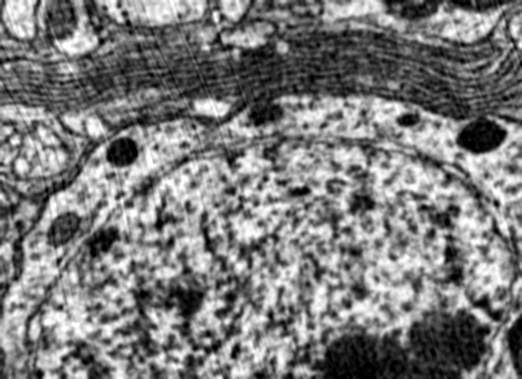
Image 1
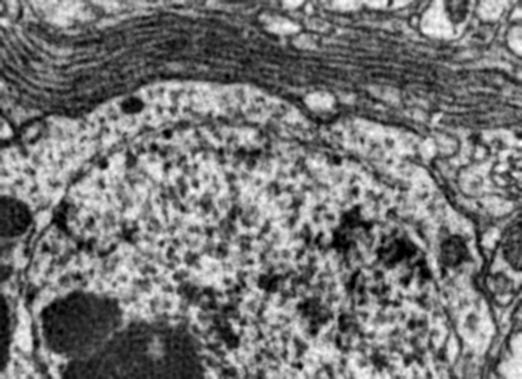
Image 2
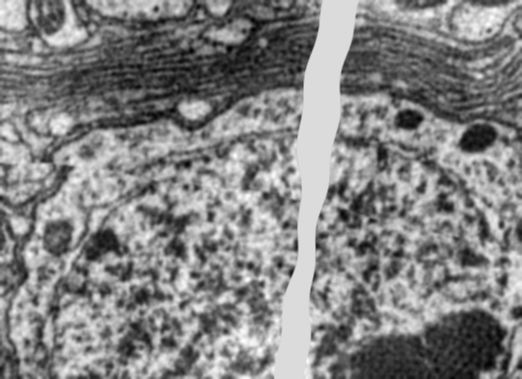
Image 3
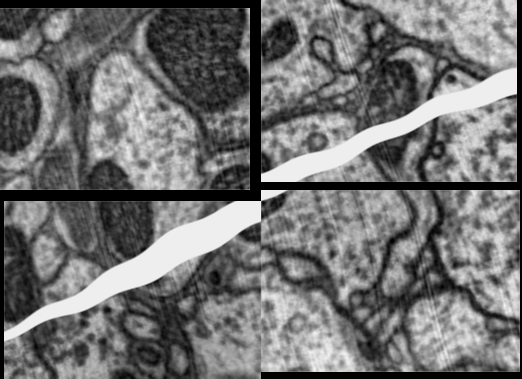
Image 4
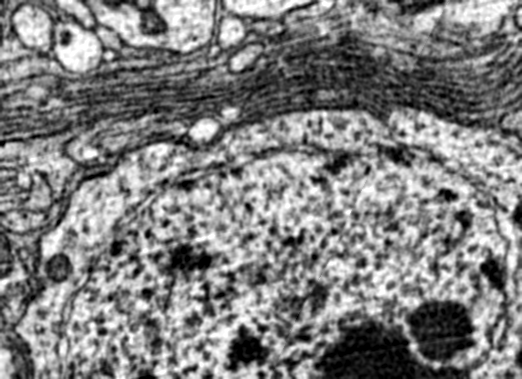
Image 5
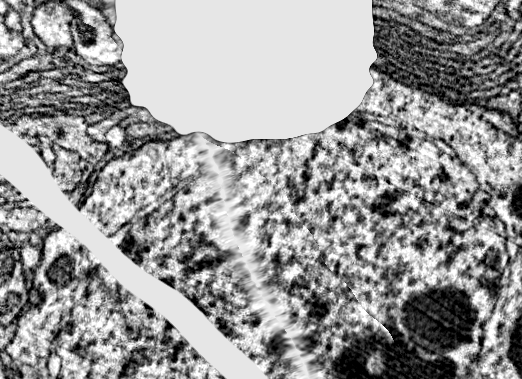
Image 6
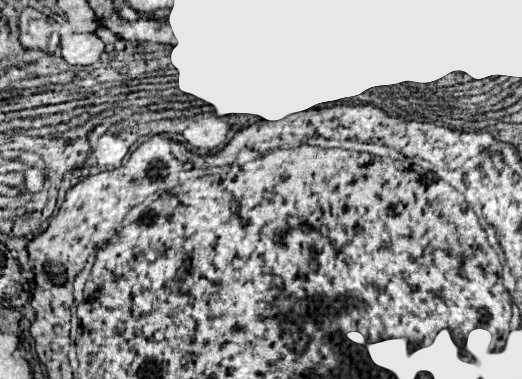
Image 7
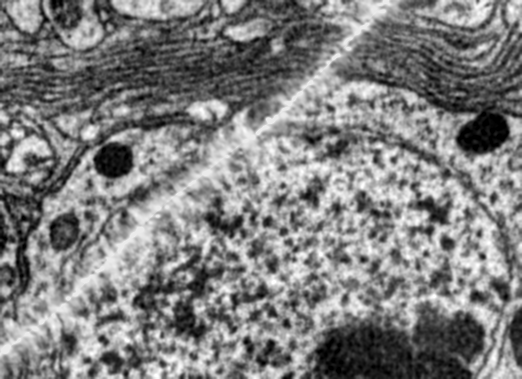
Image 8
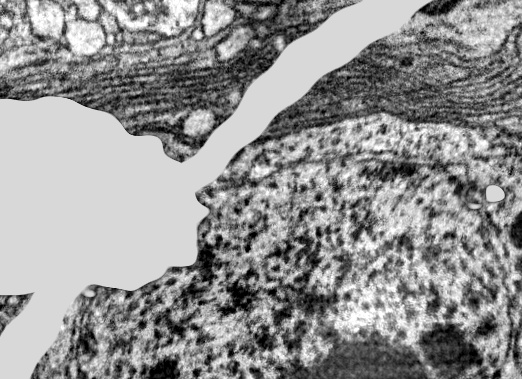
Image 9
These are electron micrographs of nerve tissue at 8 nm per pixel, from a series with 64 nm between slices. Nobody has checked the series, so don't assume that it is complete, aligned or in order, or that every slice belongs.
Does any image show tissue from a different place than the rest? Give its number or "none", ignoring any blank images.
4

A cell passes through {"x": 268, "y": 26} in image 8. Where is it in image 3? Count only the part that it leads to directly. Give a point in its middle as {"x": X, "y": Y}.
{"x": 238, "y": 31}

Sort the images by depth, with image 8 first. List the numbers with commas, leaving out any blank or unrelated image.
8, 1, 3, 2, 6, 5, 9, 7

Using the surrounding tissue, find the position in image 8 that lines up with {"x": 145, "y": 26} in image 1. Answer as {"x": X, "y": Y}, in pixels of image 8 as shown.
{"x": 149, "y": 24}

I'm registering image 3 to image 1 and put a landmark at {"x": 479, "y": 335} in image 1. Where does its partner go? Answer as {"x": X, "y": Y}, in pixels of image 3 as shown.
{"x": 496, "y": 336}

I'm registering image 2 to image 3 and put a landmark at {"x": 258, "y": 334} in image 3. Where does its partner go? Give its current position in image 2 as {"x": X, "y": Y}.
{"x": 263, "y": 321}

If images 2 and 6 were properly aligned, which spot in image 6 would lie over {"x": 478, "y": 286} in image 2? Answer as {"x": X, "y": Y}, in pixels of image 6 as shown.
{"x": 32, "y": 304}

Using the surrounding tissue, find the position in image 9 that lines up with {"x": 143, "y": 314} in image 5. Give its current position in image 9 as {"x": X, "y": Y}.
{"x": 162, "y": 312}

